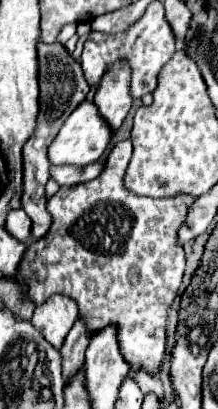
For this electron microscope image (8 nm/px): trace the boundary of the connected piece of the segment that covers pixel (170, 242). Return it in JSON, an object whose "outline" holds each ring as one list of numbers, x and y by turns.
{"outline":[[128,139,120,141,110,151,104,171,96,179,76,187,60,187,60,191,48,201,52,225,46,237,28,245,22,255,22,271,16,275,16,281,26,287,22,299,32,301,36,307,52,295,66,295,76,301,78,319,90,325,90,335,114,325,126,363,146,371,150,377,158,377,166,353,166,309,178,293,186,265,186,253,178,241,178,229,186,219,188,207,196,199,186,195,152,199,128,193,122,185,122,177,130,155,132,143]]}

